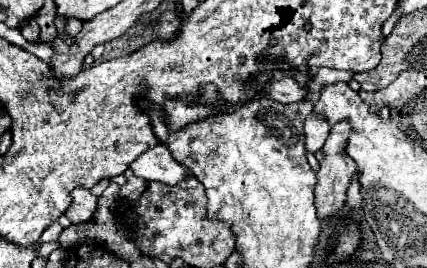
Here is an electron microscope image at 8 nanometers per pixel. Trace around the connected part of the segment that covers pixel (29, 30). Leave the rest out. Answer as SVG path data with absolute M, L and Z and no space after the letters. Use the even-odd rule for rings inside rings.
M34 18L26 21L21 27L21 34L30 42L38 41L40 27Z

